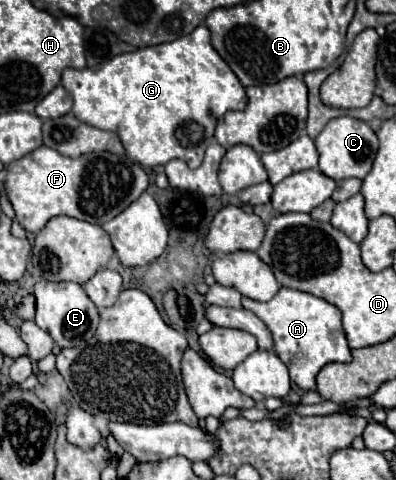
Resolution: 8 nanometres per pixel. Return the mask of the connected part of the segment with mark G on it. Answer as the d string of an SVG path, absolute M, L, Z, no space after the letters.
M198 26L194 32L166 44L140 48L128 54L118 54L100 68L66 68L62 72L62 86L72 94L72 112L78 120L98 126L100 130L116 132L126 156L142 168L154 168L168 160L184 160L190 168L198 168L204 160L206 148L214 142L214 128L220 116L228 110L246 108L246 90L210 44L210 30Z

